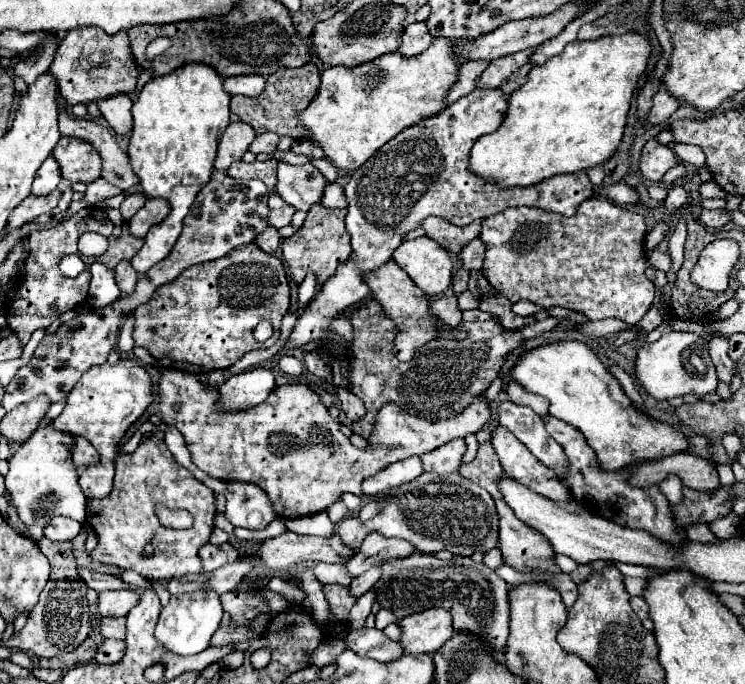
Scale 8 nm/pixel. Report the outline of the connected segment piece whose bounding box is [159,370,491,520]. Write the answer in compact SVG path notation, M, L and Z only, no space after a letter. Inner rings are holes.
M163 370L159 380L159 412L161 420L167 426L175 426L191 452L191 460L197 468L207 472L211 478L223 480L223 482L249 482L259 486L271 500L275 512L281 520L293 520L311 516L317 512L327 510L343 492L353 492L361 496L361 482L363 478L369 478L383 470L385 466L409 458L409 456L421 456L429 450L435 450L437 446L453 440L453 438L465 438L467 434L479 432L479 428L487 422L491 414L491 402L485 398L475 398L467 410L457 414L455 418L447 420L425 420L407 414L397 404L389 402L383 408L379 408L375 416L375 424L371 430L371 436L367 438L367 448L355 448L349 438L339 430L339 420L331 418L319 396L305 384L289 384L275 388L269 398L257 406L245 408L245 410L227 410L219 406L219 388L211 388L199 380L199 376L183 372L183 370Z

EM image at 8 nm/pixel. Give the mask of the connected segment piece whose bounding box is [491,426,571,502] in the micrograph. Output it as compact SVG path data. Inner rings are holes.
M495 426L491 430L491 444L501 460L505 474L513 476L523 486L551 500L559 500L559 502L571 500L571 496L557 480L553 470L541 466L539 460L519 440L515 440L515 436L509 430L505 430L503 426Z

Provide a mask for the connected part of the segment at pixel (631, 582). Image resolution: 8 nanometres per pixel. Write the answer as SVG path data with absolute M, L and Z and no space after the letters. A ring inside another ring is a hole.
M625 576L623 582L625 582L625 588L627 588L627 592L629 592L631 596L641 596L641 592L643 592L643 588L645 588L643 578L629 578L629 576Z

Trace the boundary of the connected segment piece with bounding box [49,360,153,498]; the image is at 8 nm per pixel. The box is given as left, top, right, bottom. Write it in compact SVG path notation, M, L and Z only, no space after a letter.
M121 360L113 366L111 364L91 366L69 392L63 412L49 426L61 432L87 438L99 452L101 460L86 467L79 476L79 486L87 498L105 498L111 492L115 474L113 458L117 454L117 444L127 432L127 428L145 412L151 400L153 398L149 372L141 364L129 360Z

